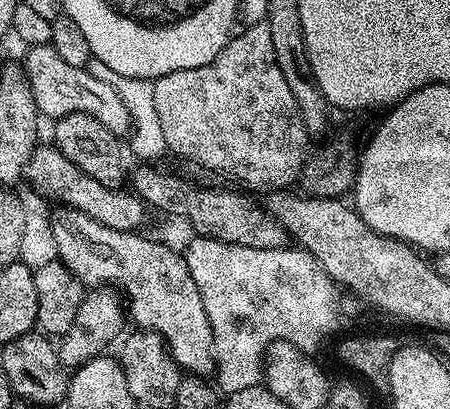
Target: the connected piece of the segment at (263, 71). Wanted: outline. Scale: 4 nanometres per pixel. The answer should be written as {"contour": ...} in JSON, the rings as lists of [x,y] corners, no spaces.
{"contour":[[[265,22],[253,24],[244,34],[240,34],[234,40],[228,42],[228,46],[208,66],[196,66],[192,70],[176,70],[172,74],[164,74],[161,78],[154,81],[154,93],[156,94],[156,114],[160,117],[160,127],[164,130],[167,149],[178,156],[183,156],[186,160],[195,160],[198,164],[204,164],[216,172],[223,172],[226,176],[231,176],[234,180],[239,180],[242,184],[251,184],[254,188],[261,190],[286,190],[290,184],[299,179],[302,168],[308,157],[306,150],[306,139],[308,133],[304,122],[300,118],[300,110],[296,106],[296,98],[292,98],[292,90],[288,87],[288,82],[276,62],[276,50],[272,50],[272,33],[268,31]]]}

